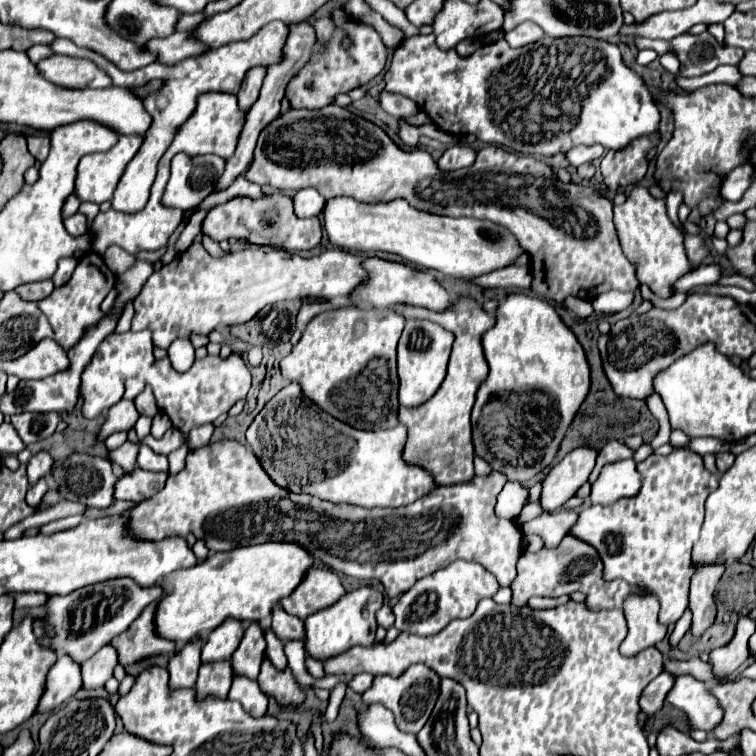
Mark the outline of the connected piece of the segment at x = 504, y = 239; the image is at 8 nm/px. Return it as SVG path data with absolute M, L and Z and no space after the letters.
M332 198L324 206L324 228L334 246L358 252L398 254L410 264L438 270L454 280L474 280L498 268L512 266L514 260L524 254L516 236L500 224L420 212L406 200L364 204L352 198Z

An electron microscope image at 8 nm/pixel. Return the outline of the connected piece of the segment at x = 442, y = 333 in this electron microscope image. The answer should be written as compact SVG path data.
M406 320L406 328L398 342L398 402L402 406L420 406L436 394L446 376L446 364L450 358L452 342L454 336L430 320Z

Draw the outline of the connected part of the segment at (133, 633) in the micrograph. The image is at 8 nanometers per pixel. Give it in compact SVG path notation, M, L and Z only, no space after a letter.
M158 602L148 604L144 612L136 618L136 622L126 632L122 632L118 640L112 640L112 644L118 650L118 660L122 666L134 664L152 654L162 654L162 652L174 654L176 652L176 642L156 636L156 626L154 626L156 604Z

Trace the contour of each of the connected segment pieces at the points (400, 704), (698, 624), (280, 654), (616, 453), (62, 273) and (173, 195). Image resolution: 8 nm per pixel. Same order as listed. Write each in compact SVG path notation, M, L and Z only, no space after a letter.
M412 664L398 678L374 676L374 682L362 694L362 700L364 700L364 704L374 704L374 702L384 704L388 710L392 710L392 714L396 718L396 726L402 732L416 734L426 724L426 720L436 704L438 694L440 694L440 676L436 672L432 672L432 668L428 668L426 664Z
M704 564L704 568L698 568L696 574L692 576L690 584L690 610L692 610L692 634L700 636L716 618L716 606L714 606L714 588L724 572L724 564Z
M266 630L266 656L268 660L272 660L274 668L286 668L286 654L284 654L284 642L280 638L276 638L276 634L272 630Z
M610 440L606 443L604 448L598 452L598 458L596 458L596 466L594 466L594 470L592 470L592 474L590 474L590 484L598 478L598 474L600 474L600 468L604 466L604 464L608 464L608 462L618 462L618 460L624 460L624 458L632 458L634 456L634 450L630 450L628 446L624 446L617 440Z
M70 256L70 258L66 258L66 260L60 260L60 264L58 264L58 270L54 272L54 276L52 276L52 282L54 282L54 286L58 288L58 286L62 286L62 284L66 284L66 280L72 276L72 272L74 272L74 268L76 268L76 258L74 256Z
M176 154L170 166L170 180L162 196L164 206L188 210L198 206L214 190L214 180L224 172L224 160L220 156L192 158Z

